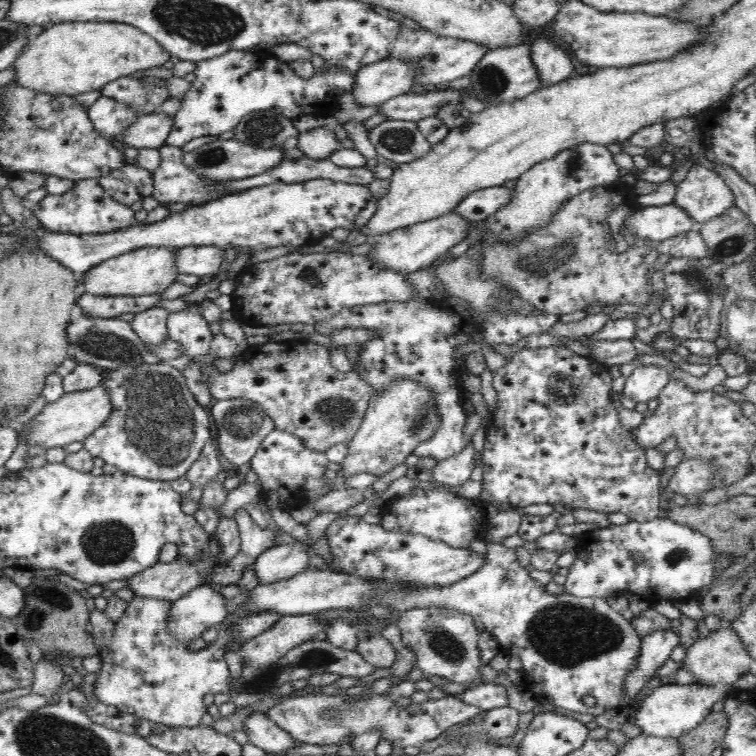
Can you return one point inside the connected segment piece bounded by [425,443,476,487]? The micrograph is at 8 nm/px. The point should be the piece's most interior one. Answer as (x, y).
(455, 470)

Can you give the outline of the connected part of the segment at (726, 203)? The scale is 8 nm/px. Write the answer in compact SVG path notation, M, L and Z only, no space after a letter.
M706 163L692 166L684 180L677 185L672 203L687 212L694 222L705 223L726 212L727 208L733 207L735 198L725 180Z

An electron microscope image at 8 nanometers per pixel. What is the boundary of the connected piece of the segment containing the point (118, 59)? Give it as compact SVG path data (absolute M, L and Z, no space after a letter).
M66 22L46 26L42 34L30 40L22 56L16 58L12 68L16 71L14 83L23 88L45 94L77 96L100 90L114 80L128 77L136 71L164 66L172 56L154 38L130 24L114 22Z

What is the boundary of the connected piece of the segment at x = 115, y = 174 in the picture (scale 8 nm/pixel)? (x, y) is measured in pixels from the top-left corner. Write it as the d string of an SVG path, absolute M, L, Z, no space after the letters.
M129 164L97 179L106 194L126 206L150 196L154 190L152 172Z

